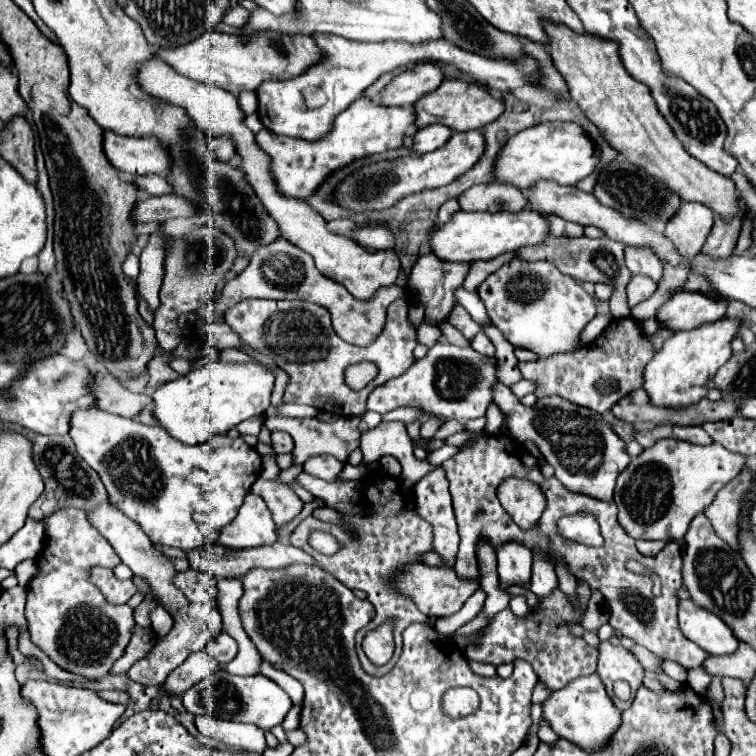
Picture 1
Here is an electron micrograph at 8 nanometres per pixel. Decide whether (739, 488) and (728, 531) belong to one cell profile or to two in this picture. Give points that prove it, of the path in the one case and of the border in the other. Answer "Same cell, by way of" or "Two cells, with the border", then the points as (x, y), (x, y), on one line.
Same cell, by way of (724, 506)

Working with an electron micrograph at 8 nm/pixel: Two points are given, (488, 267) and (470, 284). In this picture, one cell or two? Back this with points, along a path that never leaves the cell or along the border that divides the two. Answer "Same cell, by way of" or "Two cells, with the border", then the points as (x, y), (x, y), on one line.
Same cell, by way of (479, 273)

